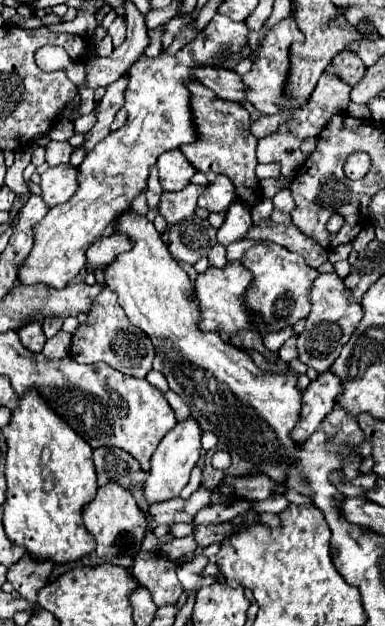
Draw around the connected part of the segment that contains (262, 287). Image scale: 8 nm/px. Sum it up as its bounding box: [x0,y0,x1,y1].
[228,240,318,332]

